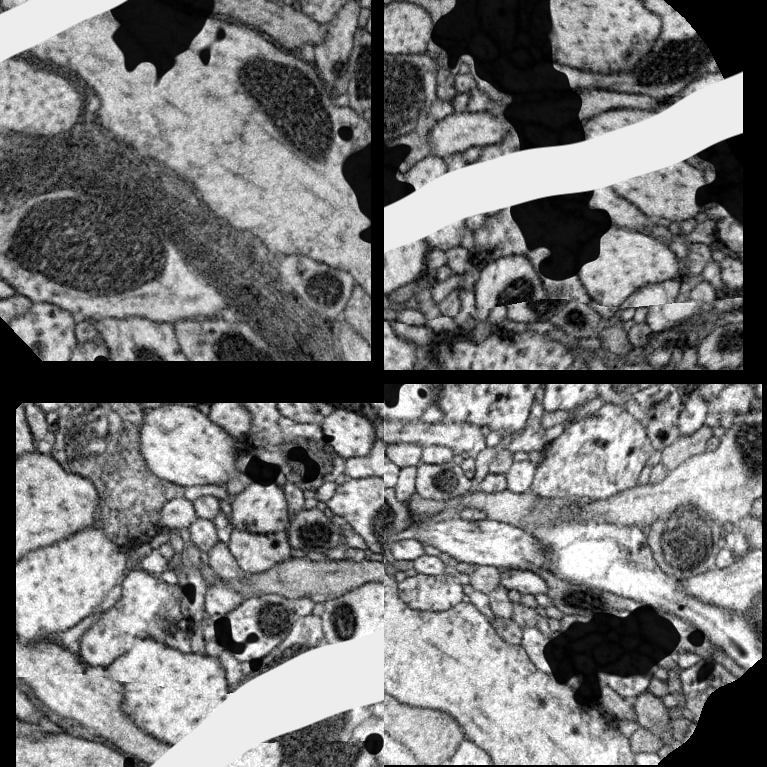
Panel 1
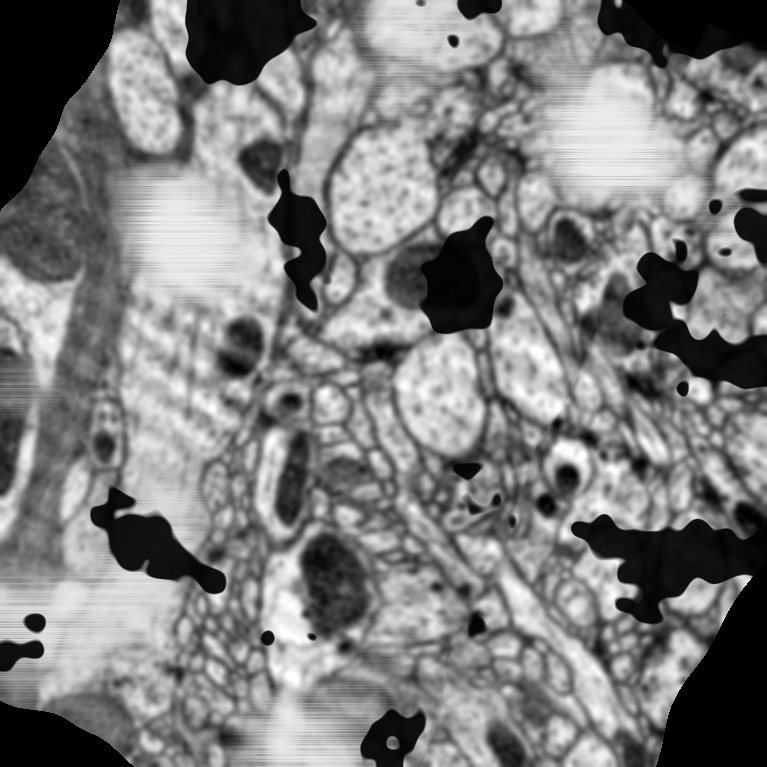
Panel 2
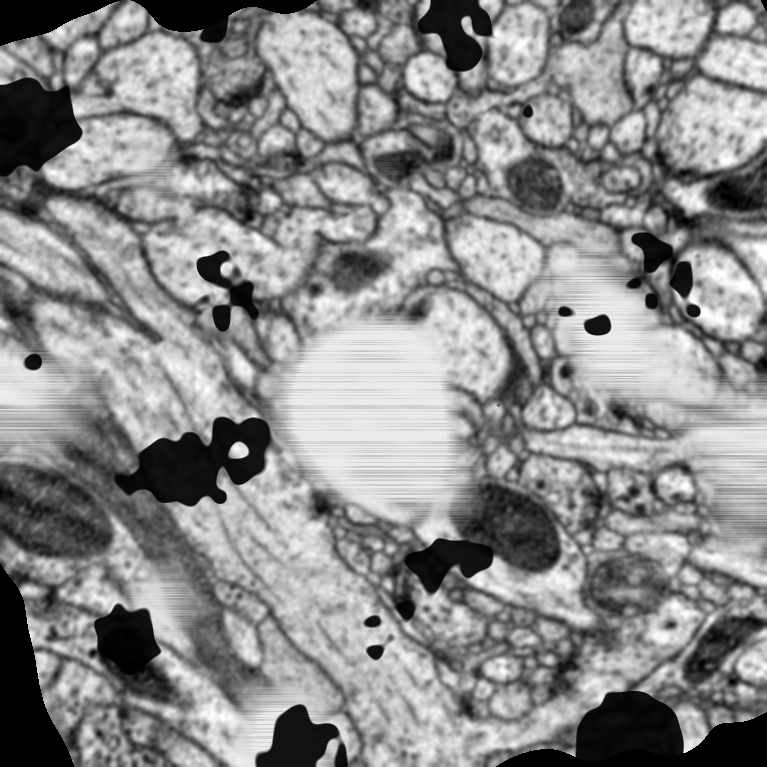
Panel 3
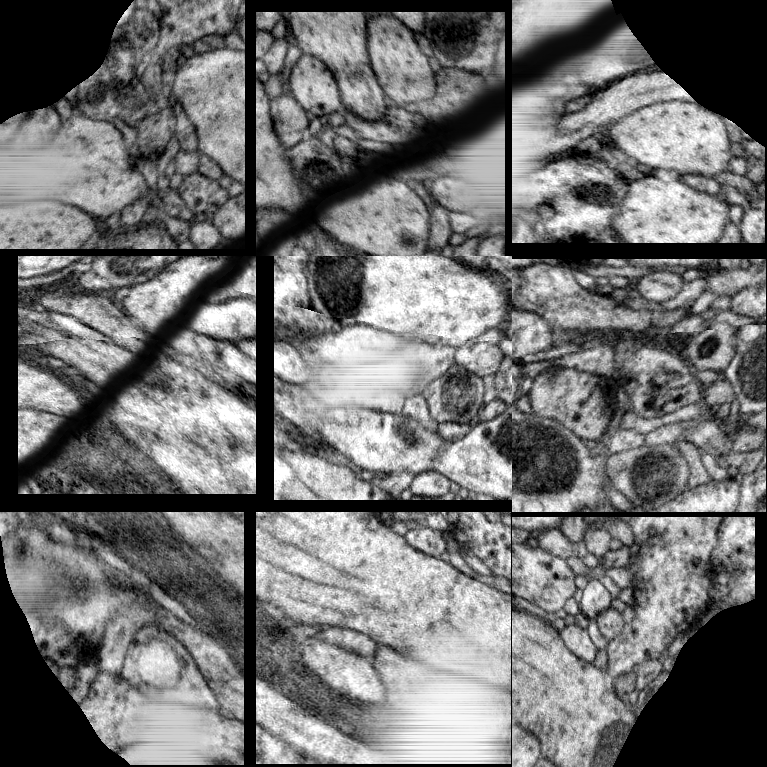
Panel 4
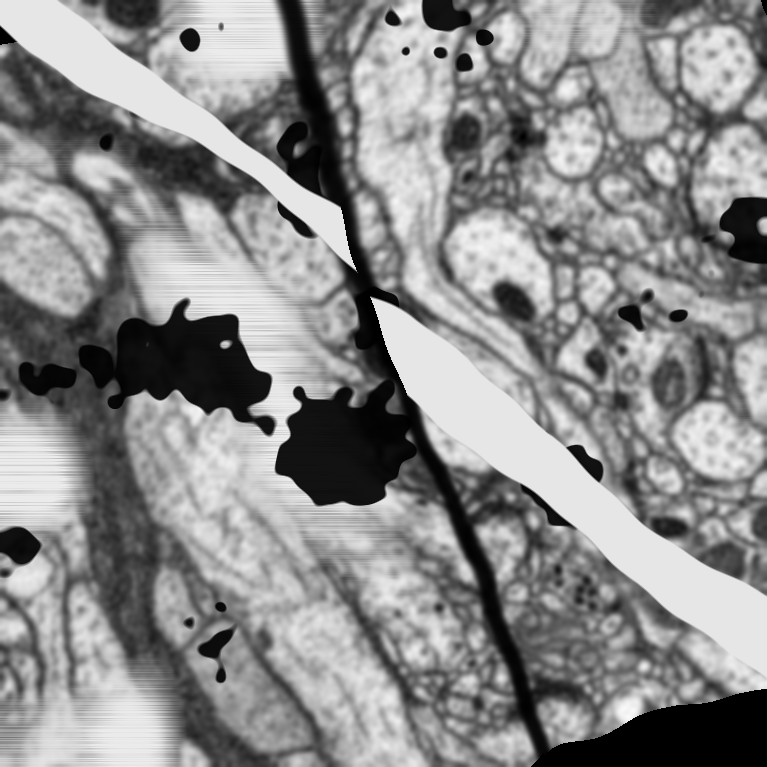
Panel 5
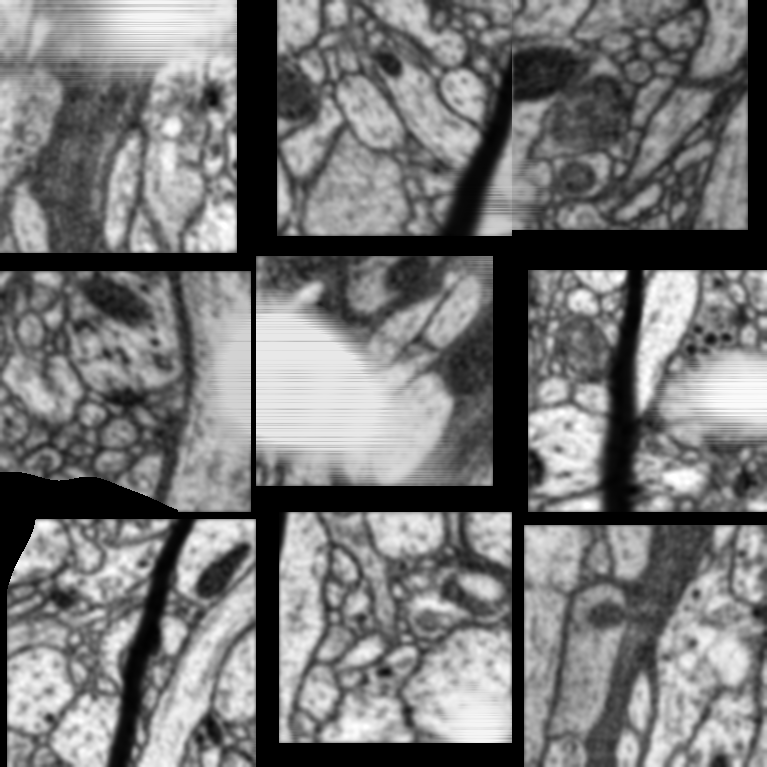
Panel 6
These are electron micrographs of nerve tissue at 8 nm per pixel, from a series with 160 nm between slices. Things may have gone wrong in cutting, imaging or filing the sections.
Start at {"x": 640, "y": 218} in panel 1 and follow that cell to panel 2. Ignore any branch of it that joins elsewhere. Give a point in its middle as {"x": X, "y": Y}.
{"x": 680, "y": 481}

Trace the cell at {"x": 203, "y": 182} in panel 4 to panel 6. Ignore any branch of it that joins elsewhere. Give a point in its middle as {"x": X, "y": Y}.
{"x": 356, "y": 608}

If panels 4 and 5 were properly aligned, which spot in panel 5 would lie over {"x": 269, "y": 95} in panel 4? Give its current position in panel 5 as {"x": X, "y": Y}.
{"x": 459, "y": 38}

